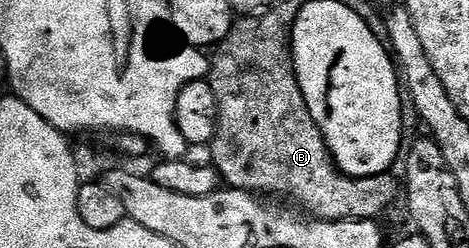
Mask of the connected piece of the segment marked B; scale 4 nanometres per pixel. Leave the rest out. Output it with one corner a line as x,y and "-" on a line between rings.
236,18
231,24
231,32
214,48
210,56
209,82
213,97
217,97
217,125
209,144
209,152
211,151
212,159
210,162
219,172
220,180
228,188
237,191
269,191
273,195
288,195
293,202
304,207
302,210
308,216
325,219
328,223
336,223
342,219
378,220
379,214
398,195
400,198
400,180
395,180
391,173
355,179
336,167
321,129
317,121
313,121
309,105
305,105
301,85
295,79
295,58
291,55
288,36
255,35
255,23
251,19
254,18

